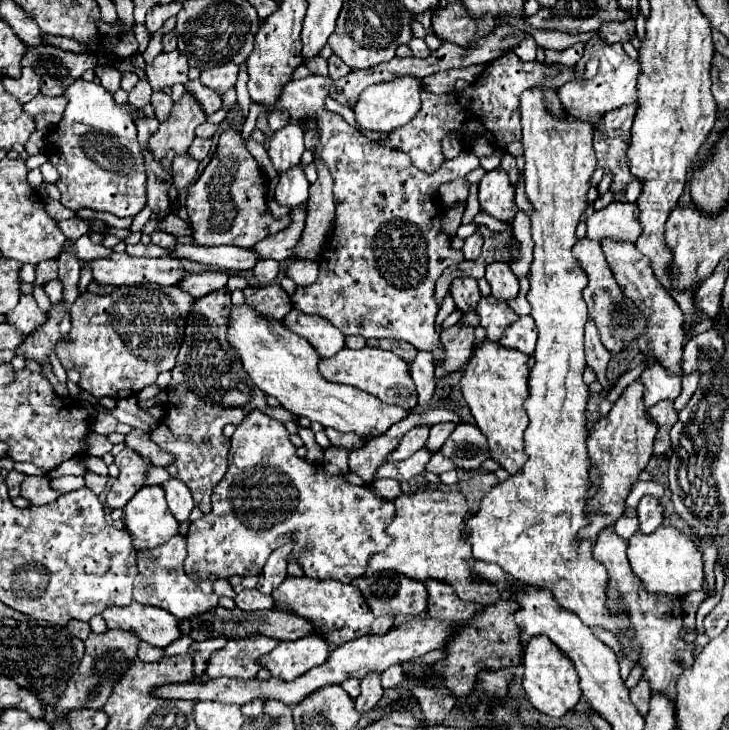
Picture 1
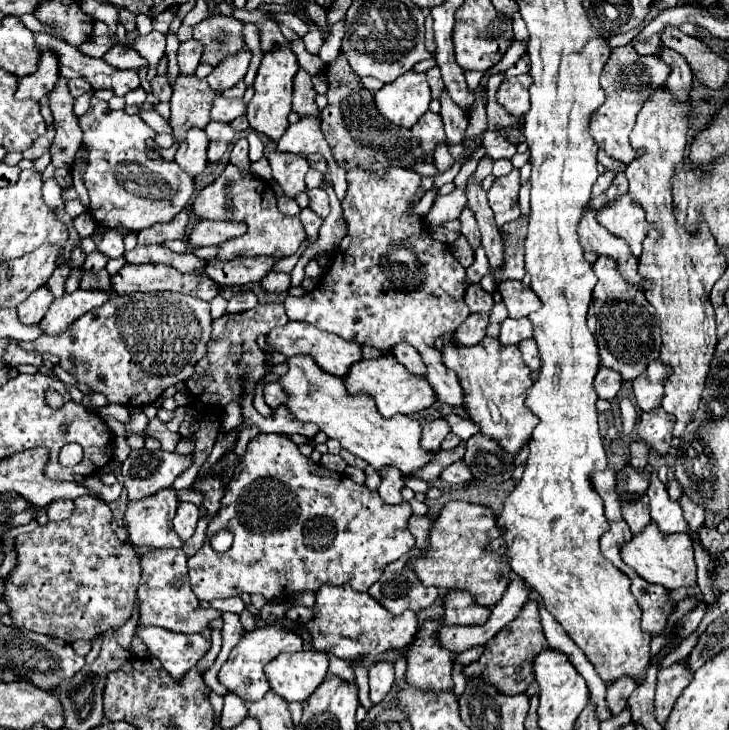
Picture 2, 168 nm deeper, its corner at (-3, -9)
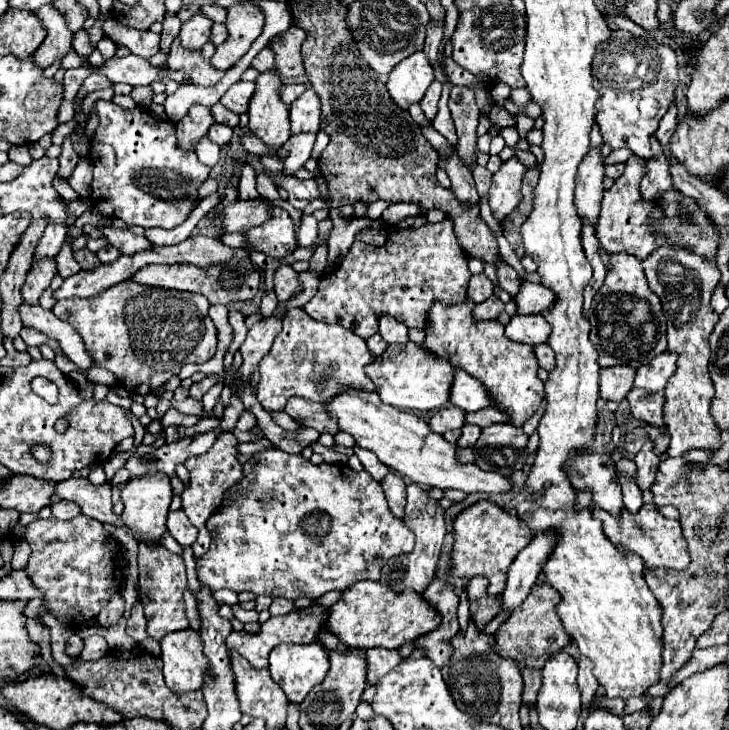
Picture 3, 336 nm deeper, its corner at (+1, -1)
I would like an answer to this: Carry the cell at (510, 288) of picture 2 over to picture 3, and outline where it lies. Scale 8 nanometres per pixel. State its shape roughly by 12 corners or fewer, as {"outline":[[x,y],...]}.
{"outline":[[523,282],[515,302],[519,314],[541,314],[555,306],[555,294]]}

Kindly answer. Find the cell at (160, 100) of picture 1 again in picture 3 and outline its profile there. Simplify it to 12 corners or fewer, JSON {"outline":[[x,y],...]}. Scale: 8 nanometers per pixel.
{"outline":[[165,12],[163,20],[163,52],[169,52],[173,38],[181,30],[177,14]]}

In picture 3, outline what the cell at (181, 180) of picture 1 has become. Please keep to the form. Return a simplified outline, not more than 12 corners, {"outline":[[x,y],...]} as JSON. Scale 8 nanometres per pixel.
{"outline":[[191,106],[177,122],[179,144],[193,150],[215,120],[209,106]]}

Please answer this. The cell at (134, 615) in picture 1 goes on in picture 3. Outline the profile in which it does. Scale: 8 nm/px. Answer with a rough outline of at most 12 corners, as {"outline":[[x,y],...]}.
{"outline":[[193,628],[161,642],[165,684],[201,690],[211,674]]}

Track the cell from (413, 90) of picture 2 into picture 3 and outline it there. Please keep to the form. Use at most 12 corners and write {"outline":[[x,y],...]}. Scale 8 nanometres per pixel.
{"outline":[[415,52],[389,74],[387,90],[399,106],[423,98],[435,72]]}

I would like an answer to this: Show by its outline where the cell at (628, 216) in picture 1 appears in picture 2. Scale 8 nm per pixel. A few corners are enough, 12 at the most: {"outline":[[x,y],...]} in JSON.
{"outline":[[629,194],[605,204],[597,222],[641,254],[645,212]]}

